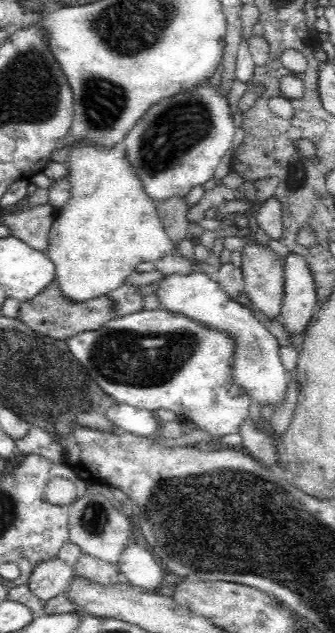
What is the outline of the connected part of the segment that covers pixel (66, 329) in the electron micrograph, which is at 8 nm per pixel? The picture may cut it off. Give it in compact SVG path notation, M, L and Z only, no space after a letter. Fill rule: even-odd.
M53 282L47 285L47 288L43 289L39 295L19 302L16 318L31 331L64 342L68 337L84 331L96 330L106 321L113 319L112 307L106 296L97 297L97 299L85 301L82 304L72 304L59 296Z

